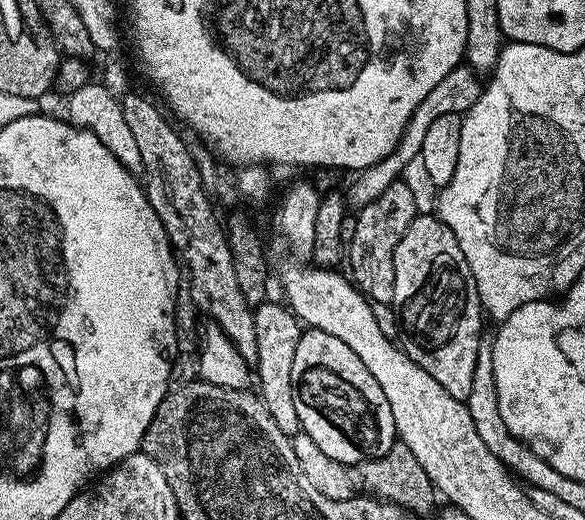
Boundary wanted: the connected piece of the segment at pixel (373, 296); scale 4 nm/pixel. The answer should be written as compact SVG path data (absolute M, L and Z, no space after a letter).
M397 180L357 214L357 232L349 247L349 278L364 298L374 302L393 303L393 252L405 236L405 228L415 219L413 195L402 180Z

